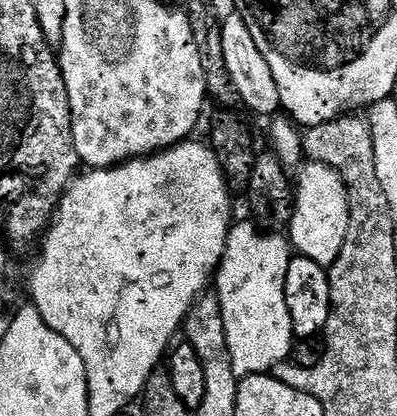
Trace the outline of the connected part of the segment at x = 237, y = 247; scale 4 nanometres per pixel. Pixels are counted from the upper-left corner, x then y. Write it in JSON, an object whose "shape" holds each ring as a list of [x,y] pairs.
{"shape":[[[237,220],[233,224],[228,233],[224,257],[214,278],[214,293],[220,299],[222,323],[226,327],[226,343],[230,347],[230,363],[234,363],[234,375],[238,379],[259,373],[271,374],[278,361],[277,358],[268,356],[271,353],[291,354],[294,344],[290,307],[286,307],[286,271],[294,256],[293,246],[287,236],[276,231],[265,231],[251,220],[248,221]]]}

